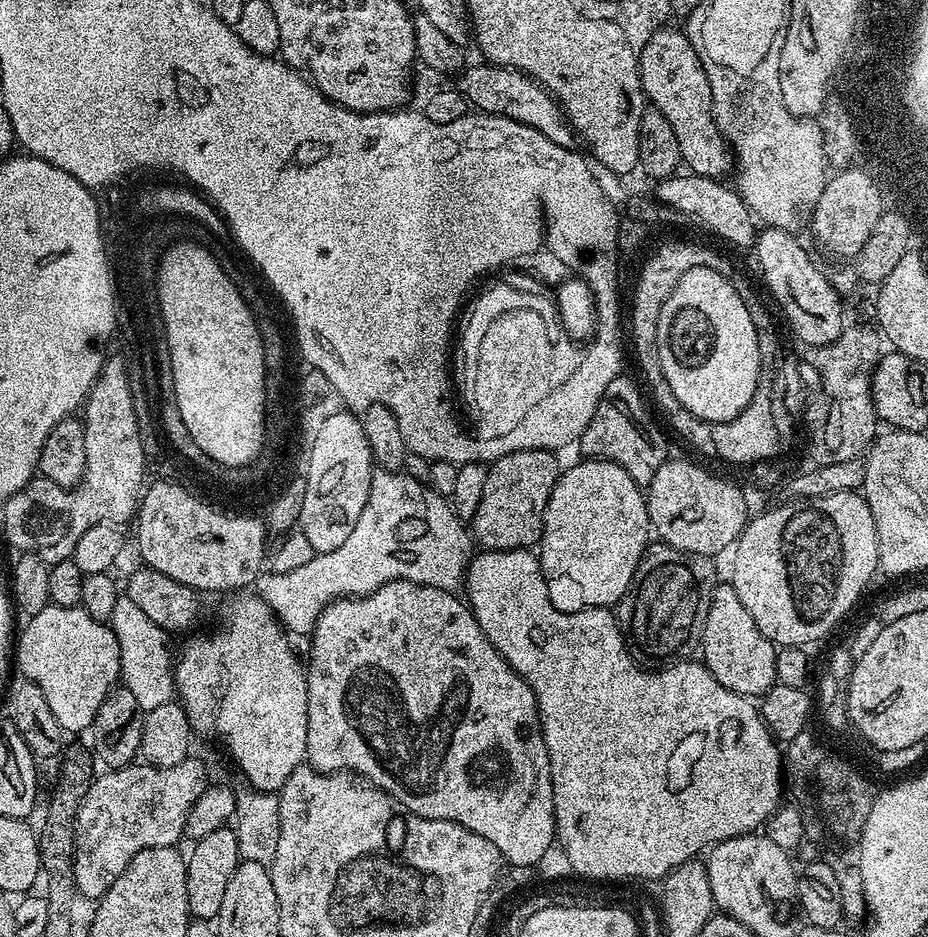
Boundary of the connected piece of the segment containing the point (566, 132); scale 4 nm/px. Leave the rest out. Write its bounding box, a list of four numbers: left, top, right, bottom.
[458,62,577,148]

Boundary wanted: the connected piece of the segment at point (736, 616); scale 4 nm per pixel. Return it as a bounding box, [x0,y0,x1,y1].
[698,583,777,698]

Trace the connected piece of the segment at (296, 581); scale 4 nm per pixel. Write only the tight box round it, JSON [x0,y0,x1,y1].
[254,467,470,633]

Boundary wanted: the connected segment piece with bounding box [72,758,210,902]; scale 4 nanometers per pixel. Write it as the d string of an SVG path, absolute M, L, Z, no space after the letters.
M195 758L184 760L178 766L155 768L153 764L133 762L124 768L104 770L93 779L90 790L80 803L76 819L76 855L72 861L72 869L76 875L76 887L79 895L89 896L92 902L99 901L126 870L126 866L138 854L147 848L171 848L179 845L180 835L185 835L188 826L190 806L198 802L198 798L208 787L210 777L204 764Z

